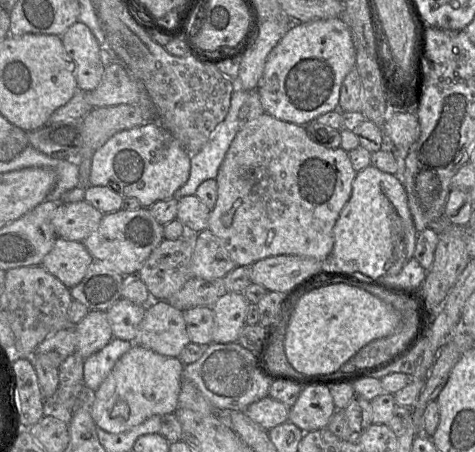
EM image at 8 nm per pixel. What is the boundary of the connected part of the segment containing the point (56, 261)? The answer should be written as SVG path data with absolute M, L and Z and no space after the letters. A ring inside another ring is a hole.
M58 237L41 265L71 289L83 280L93 261L83 242Z

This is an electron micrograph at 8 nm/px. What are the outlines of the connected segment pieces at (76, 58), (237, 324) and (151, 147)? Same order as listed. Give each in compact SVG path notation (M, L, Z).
M81 21L69 27L61 39L68 55L76 65L76 81L79 90L93 91L100 84L106 67L100 58L101 47L90 30Z
M241 292L226 293L216 301L211 307L214 314L214 326L212 329L213 343L237 342L240 331L246 325L245 318L248 305L248 301Z
M150 121L141 126L123 130L113 135L92 158L90 174L91 186L108 186L124 198L134 197L142 207L149 208L158 201L175 197L176 191L188 180L191 167L191 155L158 121Z

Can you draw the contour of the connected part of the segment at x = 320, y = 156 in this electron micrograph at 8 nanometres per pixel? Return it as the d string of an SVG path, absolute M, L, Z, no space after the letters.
M265 112L253 120L242 123L240 130L232 141L219 167L216 177L217 200L209 215L208 229L221 242L228 256L236 266L250 266L259 260L277 255L298 255L312 257L317 260L326 260L331 255L334 245L334 225L342 208L351 196L352 183L356 174L357 172L352 167L347 151L341 147L325 147L311 139L305 126L279 120Z

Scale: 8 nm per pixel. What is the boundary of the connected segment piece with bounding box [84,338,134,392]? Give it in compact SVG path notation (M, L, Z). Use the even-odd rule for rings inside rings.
M113 338L105 347L85 359L84 384L89 392L95 392L116 364L128 352L134 342Z

